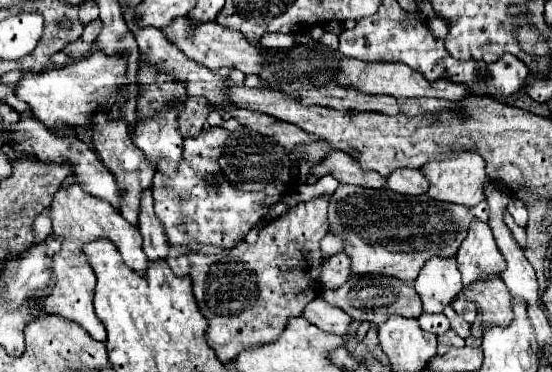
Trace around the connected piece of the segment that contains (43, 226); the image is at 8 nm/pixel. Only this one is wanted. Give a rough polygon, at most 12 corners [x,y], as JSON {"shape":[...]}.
{"shape":[[49,214],[35,218],[35,242],[51,234]]}

